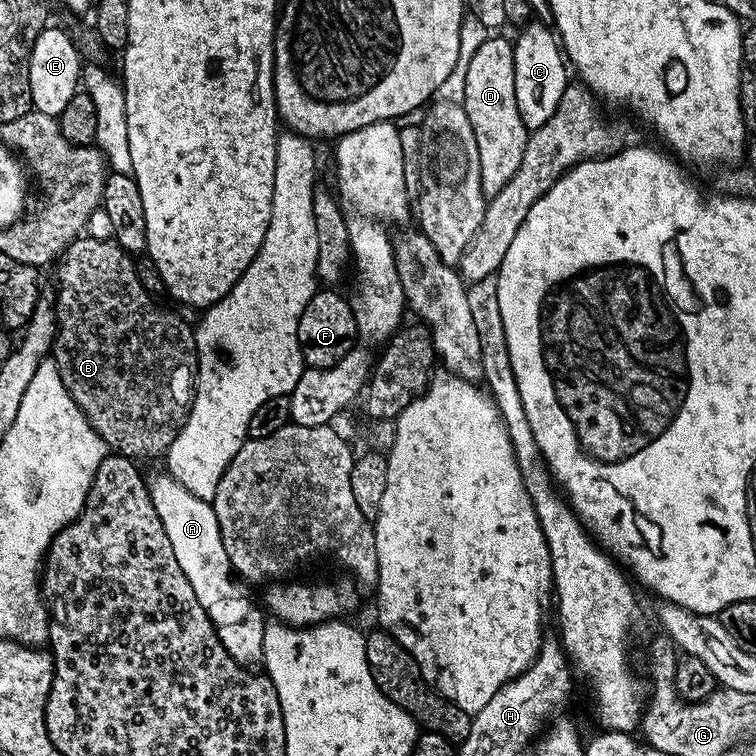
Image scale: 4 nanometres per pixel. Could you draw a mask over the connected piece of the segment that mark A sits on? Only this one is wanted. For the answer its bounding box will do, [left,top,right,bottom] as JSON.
[147,473,247,609]

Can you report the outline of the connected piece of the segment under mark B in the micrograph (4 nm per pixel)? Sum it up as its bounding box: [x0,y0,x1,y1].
[51,235,198,458]

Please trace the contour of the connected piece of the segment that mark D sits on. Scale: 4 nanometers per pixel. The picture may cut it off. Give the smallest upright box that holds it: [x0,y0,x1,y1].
[463,34,530,198]

